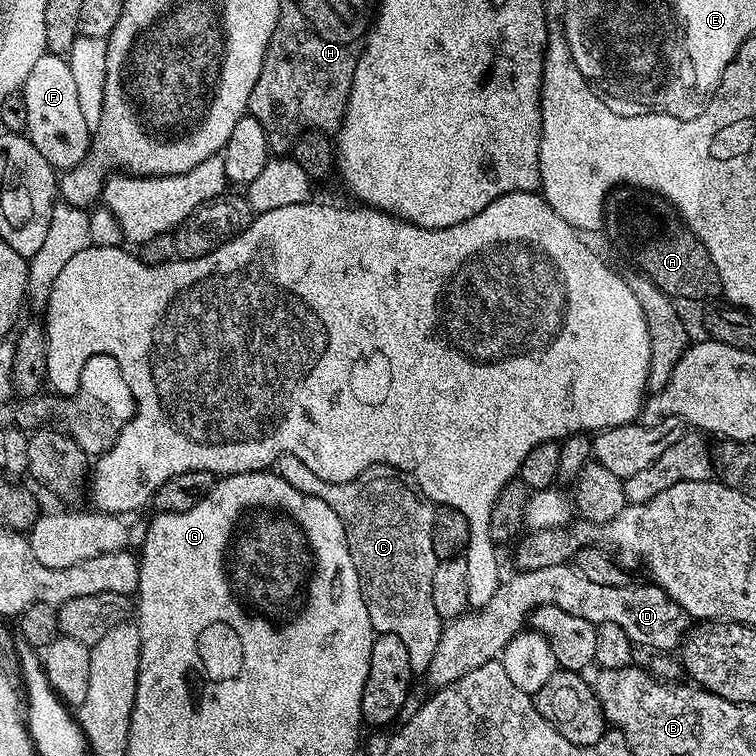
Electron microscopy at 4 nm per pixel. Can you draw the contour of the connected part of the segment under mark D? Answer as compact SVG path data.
M568 562L520 570L515 574L517 576L509 580L507 577L501 583L490 602L443 625L438 638L438 650L434 650L434 658L426 673L429 689L445 688L450 682L458 682L462 674L470 674L470 670L478 670L478 666L497 659L510 638L514 638L525 627L538 606L558 606L558 610L586 618L586 622L594 625L613 623L626 632L626 637L632 640L633 645L640 647L641 644L656 652L675 653L690 628L690 618L682 606L678 606L678 602L674 602L666 590L651 582L602 586L598 582L590 582L590 578L586 578L579 567Z

